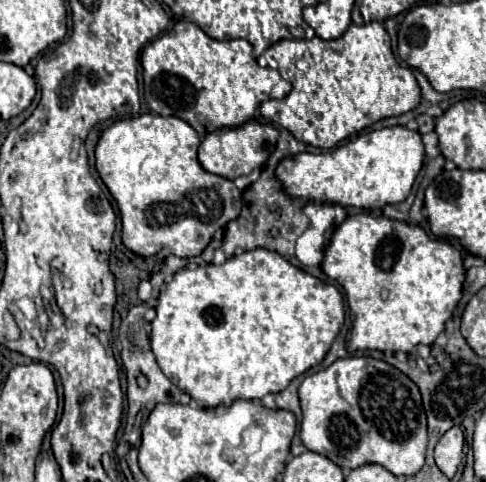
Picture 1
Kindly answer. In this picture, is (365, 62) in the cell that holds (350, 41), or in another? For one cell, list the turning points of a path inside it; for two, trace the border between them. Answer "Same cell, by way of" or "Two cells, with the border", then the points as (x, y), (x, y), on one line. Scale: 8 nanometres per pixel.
Same cell, by way of (363, 48), (371, 54), (366, 62)

